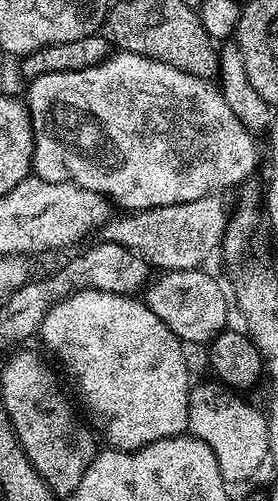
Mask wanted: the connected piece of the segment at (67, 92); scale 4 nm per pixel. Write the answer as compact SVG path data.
M130 51L110 54L99 65L91 69L79 69L75 73L47 73L47 77L39 77L28 84L29 103L27 110L33 122L33 169L32 174L37 175L43 181L52 183L74 183L91 193L104 195L110 204L117 203L126 212L146 211L163 205L179 205L187 201L195 201L204 195L216 195L225 193L228 187L241 183L257 167L257 139L254 132L248 131L231 113L227 101L223 101L220 90L210 80L200 79L189 75L185 71L175 69L166 63L160 63L154 59L148 59L142 55L136 55Z

